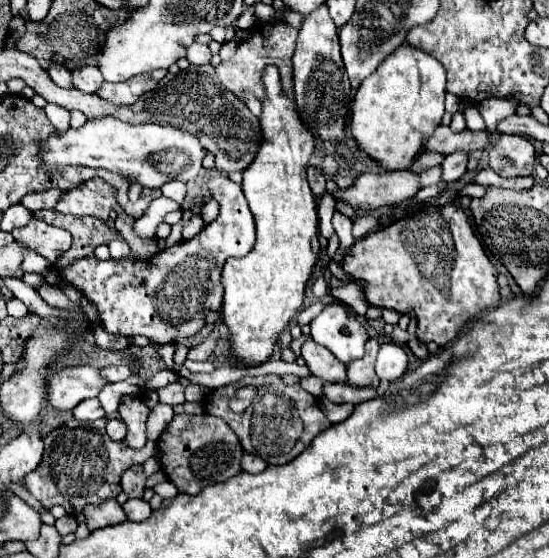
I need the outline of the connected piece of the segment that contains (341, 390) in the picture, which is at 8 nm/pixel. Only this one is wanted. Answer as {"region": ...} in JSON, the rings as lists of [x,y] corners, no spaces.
{"region":[[[327,383],[323,387],[323,393],[333,403],[351,403],[351,405],[357,405],[357,403],[363,403],[363,401],[377,397],[377,391],[373,387],[355,389],[355,387],[349,387],[345,383]]]}

